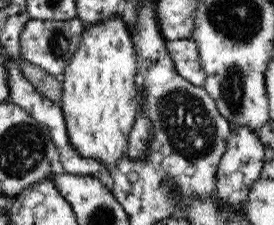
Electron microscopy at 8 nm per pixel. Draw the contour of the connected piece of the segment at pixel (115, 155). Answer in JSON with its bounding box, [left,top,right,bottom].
[59,16,138,168]

